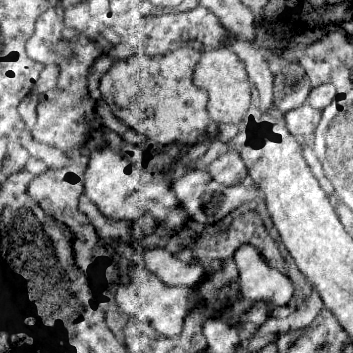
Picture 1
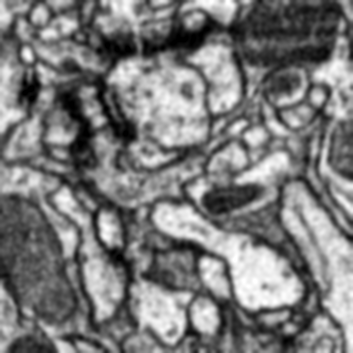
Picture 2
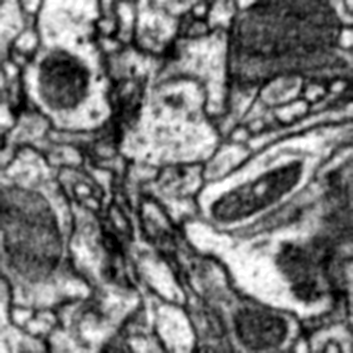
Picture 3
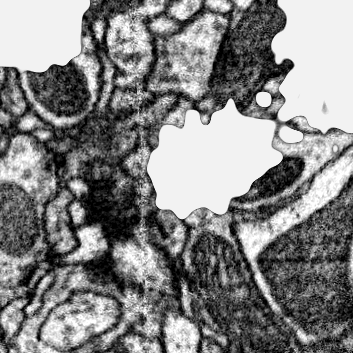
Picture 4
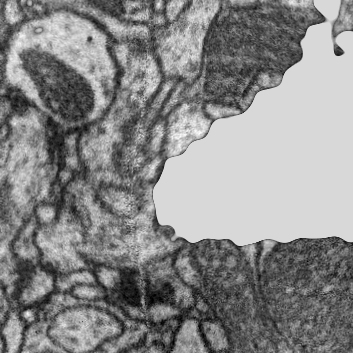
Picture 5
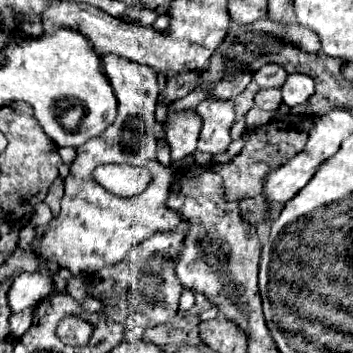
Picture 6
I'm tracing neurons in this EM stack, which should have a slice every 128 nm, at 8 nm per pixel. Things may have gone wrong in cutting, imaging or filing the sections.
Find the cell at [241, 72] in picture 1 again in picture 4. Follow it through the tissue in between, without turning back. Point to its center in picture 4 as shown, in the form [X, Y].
[185, 61]

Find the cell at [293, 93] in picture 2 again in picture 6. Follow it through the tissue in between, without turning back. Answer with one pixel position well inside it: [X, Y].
[271, 77]

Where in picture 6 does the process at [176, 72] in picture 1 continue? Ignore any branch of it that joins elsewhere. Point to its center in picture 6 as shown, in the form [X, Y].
[183, 129]

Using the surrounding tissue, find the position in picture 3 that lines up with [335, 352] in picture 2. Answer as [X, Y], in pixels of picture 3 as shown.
[343, 345]

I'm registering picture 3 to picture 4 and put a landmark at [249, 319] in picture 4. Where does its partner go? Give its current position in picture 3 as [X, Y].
[247, 321]

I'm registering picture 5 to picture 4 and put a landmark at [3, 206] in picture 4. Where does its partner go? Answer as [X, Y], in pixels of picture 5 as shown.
[0, 203]

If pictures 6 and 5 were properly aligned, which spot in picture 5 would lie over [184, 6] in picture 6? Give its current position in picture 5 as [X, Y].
[180, 1]

